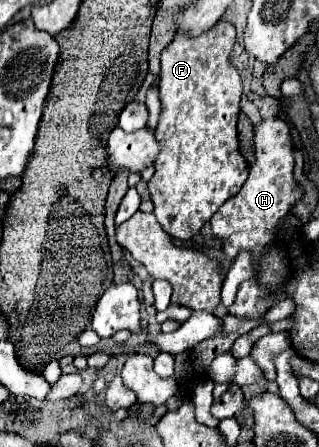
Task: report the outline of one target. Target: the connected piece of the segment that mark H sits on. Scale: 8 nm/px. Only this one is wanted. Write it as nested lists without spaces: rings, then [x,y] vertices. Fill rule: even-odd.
[[[279,118],[263,120],[255,128],[255,162],[249,164],[249,178],[237,196],[227,200],[211,218],[211,230],[223,240],[223,250],[229,260],[239,250],[251,250],[255,254],[255,270],[261,248],[271,242],[271,232],[277,222],[291,210],[301,198],[301,190],[293,178],[293,140],[289,136],[289,124]]]

